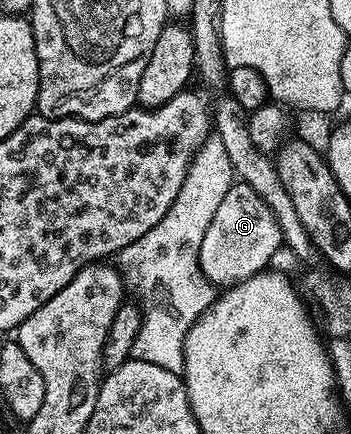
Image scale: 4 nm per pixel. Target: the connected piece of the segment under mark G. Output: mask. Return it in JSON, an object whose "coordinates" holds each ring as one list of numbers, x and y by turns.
{"coordinates":[[235,183,227,191,223,203,215,210,215,216,203,235,199,251,201,273,206,281,219,289,226,289,245,282,269,266,273,253,283,245,282,232,267,207,255,191,244,183]]}

